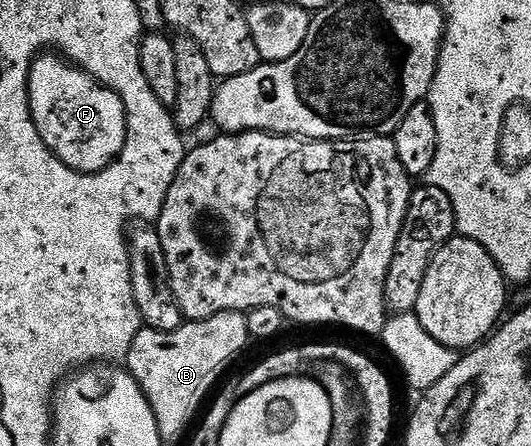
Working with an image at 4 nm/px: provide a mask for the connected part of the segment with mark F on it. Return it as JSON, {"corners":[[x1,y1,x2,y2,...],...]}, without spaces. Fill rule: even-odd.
{"corners":[[54,52,37,56,32,63,28,75,28,99,31,119,35,121,40,139,56,159,76,174,99,173,106,169,108,158,118,158,123,145,125,149,128,144,129,116,119,95],[106,149,109,157,105,159,102,153]]}

